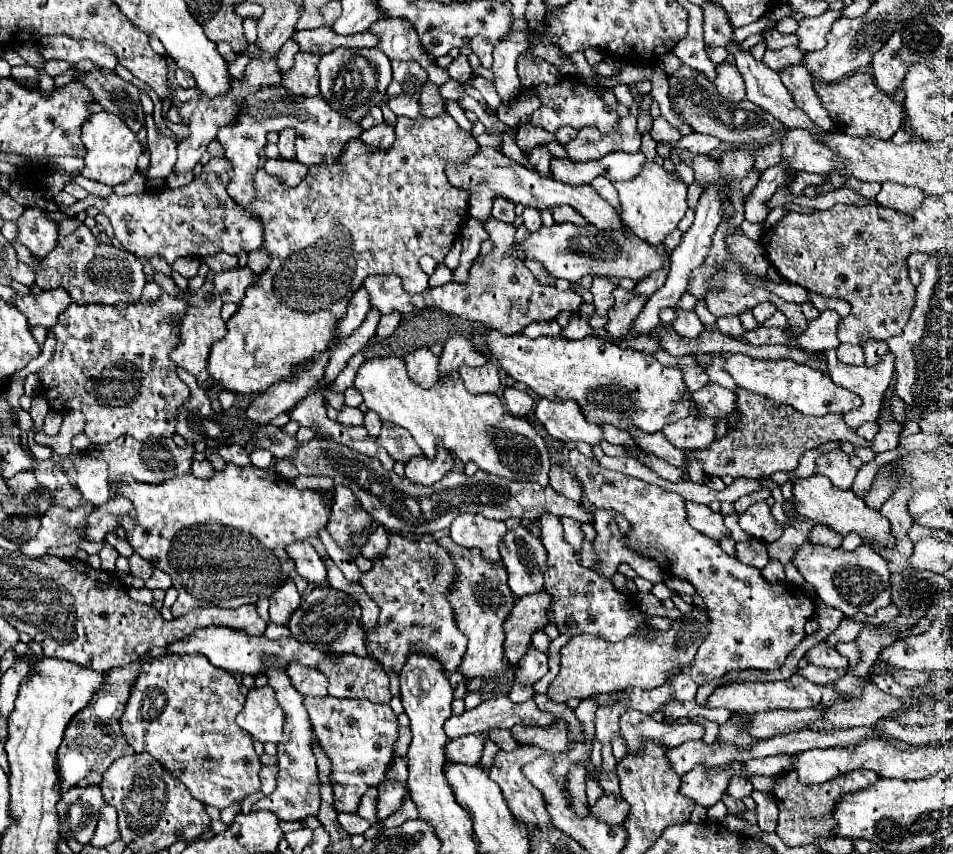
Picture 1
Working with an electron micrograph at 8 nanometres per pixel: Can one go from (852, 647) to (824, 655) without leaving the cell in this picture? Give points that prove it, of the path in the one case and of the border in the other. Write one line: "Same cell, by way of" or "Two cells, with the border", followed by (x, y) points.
Two cells, with the border (836, 647), (836, 650), (838, 650), (839, 653), (842, 653), (842, 656), (848, 658), (848, 662), (850, 663), (849, 670)

